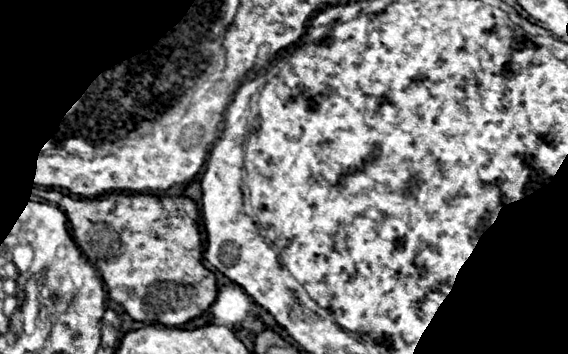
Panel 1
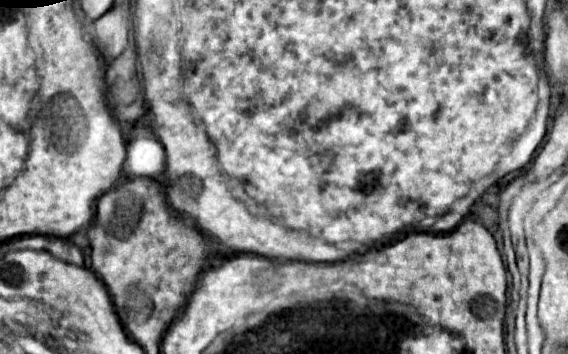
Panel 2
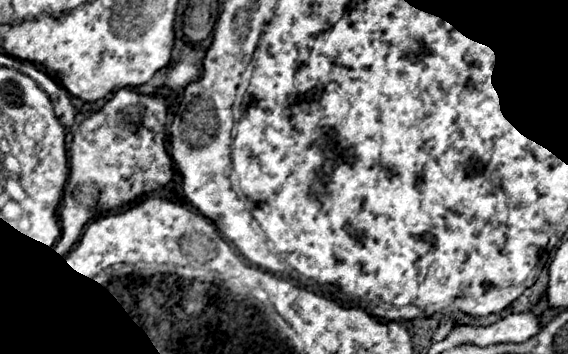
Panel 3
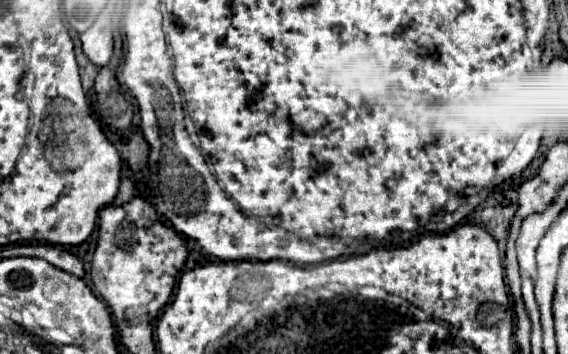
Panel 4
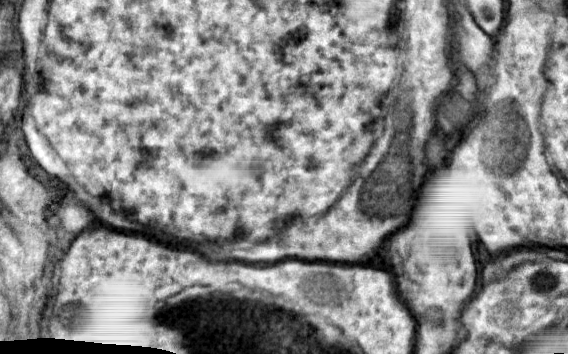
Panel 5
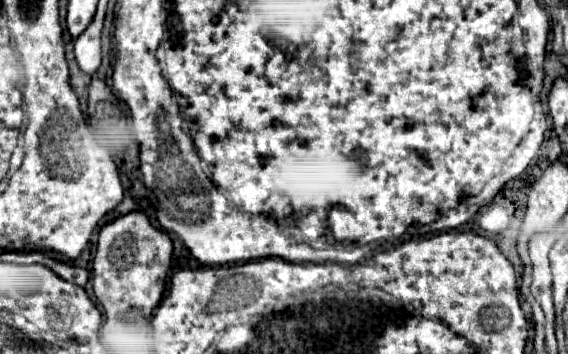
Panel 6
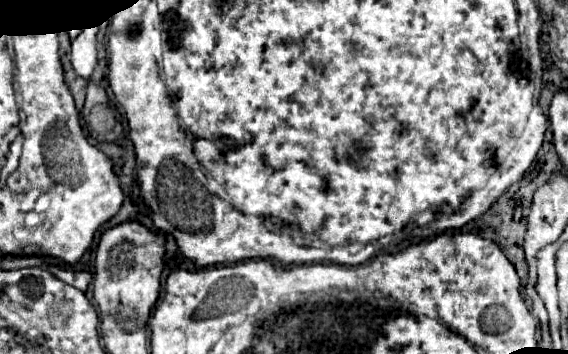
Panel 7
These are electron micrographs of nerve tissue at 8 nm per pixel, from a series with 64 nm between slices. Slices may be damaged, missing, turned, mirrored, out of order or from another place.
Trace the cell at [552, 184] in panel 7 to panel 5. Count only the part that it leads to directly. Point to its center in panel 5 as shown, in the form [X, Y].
[24, 196]

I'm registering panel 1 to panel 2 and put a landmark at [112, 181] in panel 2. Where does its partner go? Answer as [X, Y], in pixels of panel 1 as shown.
[192, 323]

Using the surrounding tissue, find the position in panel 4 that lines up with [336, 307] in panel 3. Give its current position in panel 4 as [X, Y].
[405, 248]

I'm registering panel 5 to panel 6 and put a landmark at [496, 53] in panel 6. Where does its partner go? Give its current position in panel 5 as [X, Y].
[71, 53]

